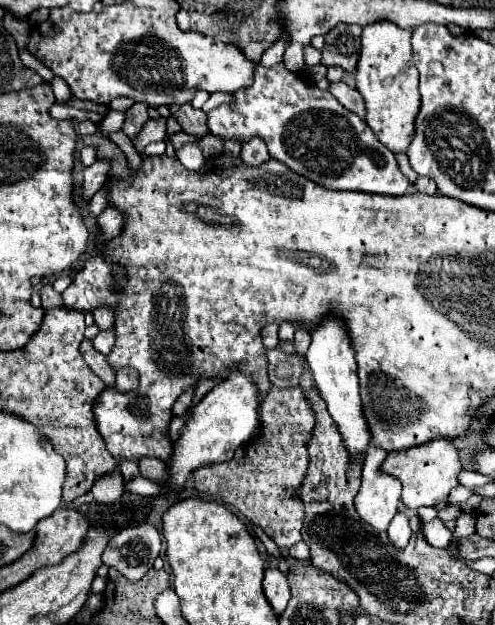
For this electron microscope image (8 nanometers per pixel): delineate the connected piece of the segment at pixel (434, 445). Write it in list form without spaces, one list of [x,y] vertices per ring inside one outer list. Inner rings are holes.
[[[436,439],[430,441],[428,445],[408,449],[408,451],[396,451],[388,453],[388,457],[382,463],[382,469],[402,481],[402,503],[408,509],[418,509],[418,507],[436,507],[444,503],[454,487],[458,487],[458,475],[464,471],[460,451],[456,445],[448,439]]]

